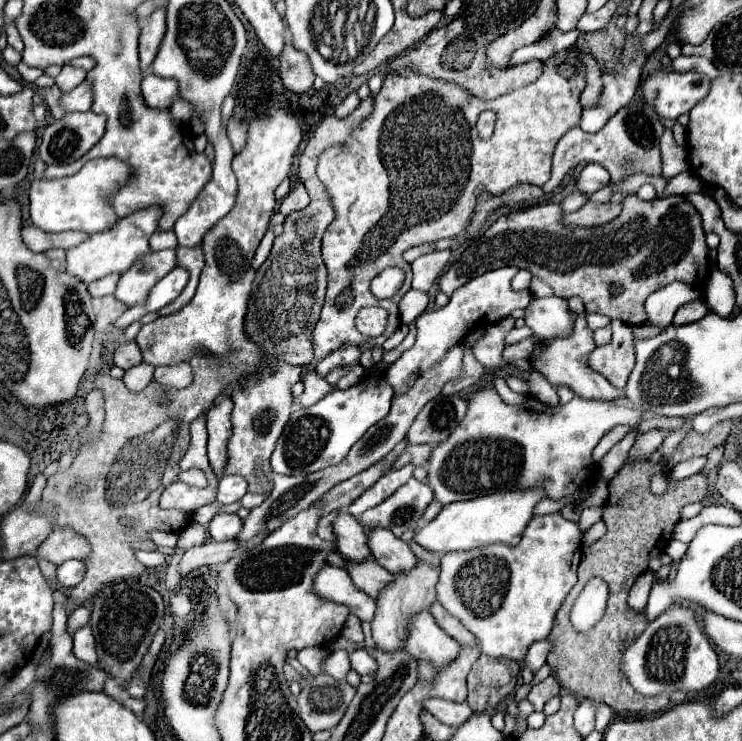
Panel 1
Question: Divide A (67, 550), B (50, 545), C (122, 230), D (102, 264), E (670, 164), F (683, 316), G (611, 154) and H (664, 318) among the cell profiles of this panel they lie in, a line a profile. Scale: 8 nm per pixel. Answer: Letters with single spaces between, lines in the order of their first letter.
A B
C D
E
F
G
H

